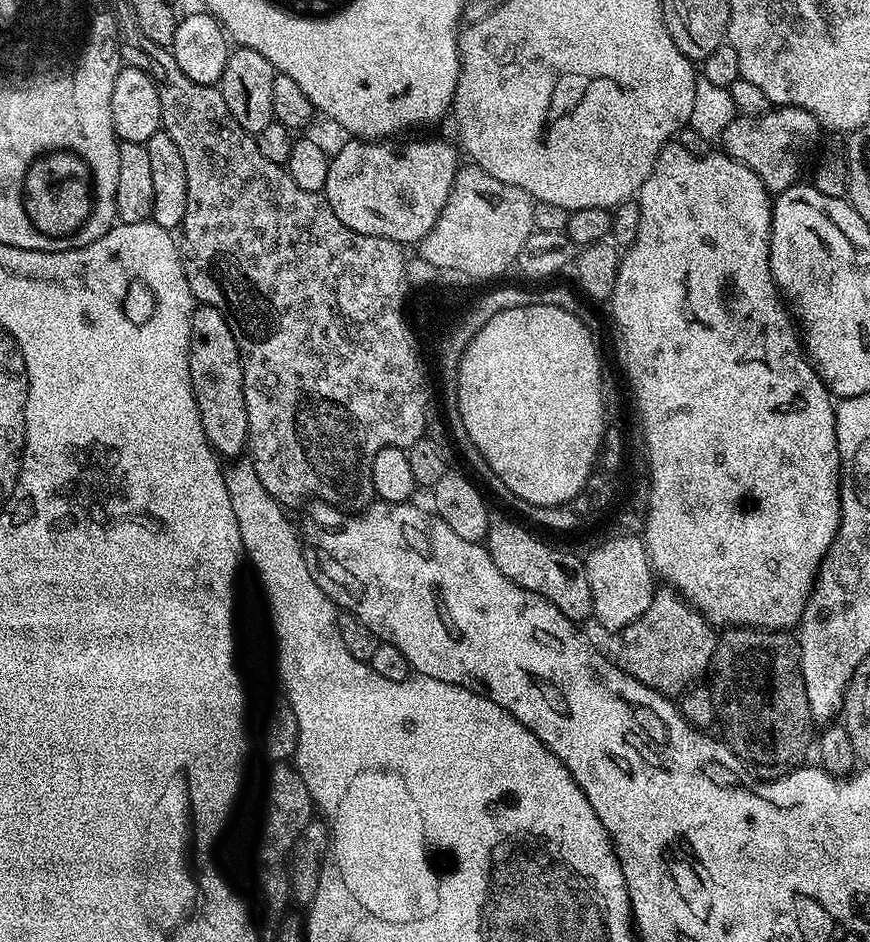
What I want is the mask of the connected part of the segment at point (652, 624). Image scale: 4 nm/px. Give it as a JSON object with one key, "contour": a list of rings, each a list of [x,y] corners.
{"contour":[[[671,586],[657,587],[652,596],[650,606],[642,618],[630,622],[626,627],[615,633],[616,645],[610,651],[611,659],[624,672],[630,673],[638,682],[650,686],[654,691],[661,692],[663,696],[676,698],[679,692],[684,692],[696,679],[703,677],[712,662],[712,655],[716,649],[715,630],[710,629],[706,621],[700,620],[698,610],[693,608],[675,588]]]}

